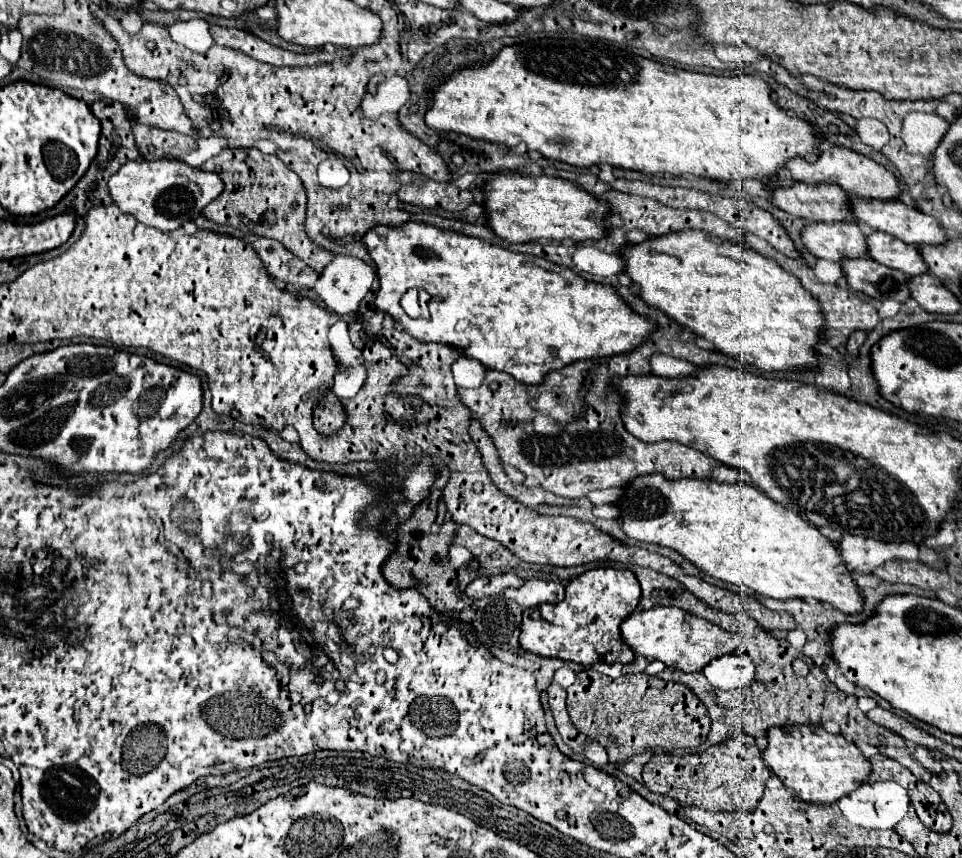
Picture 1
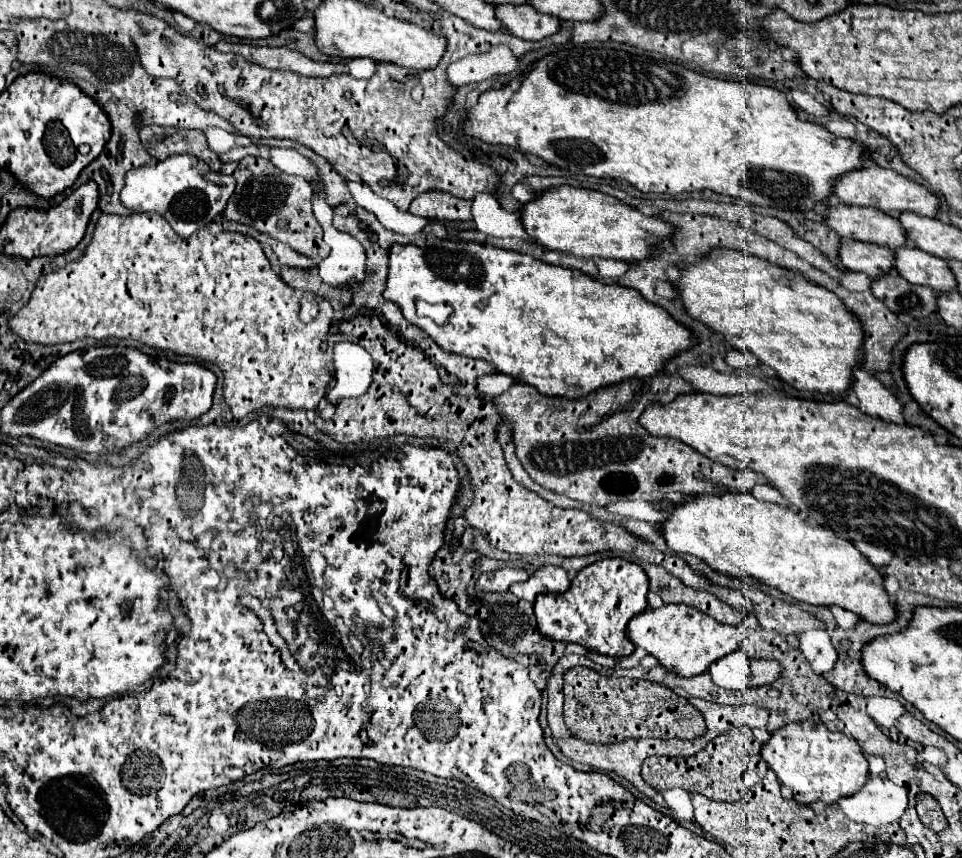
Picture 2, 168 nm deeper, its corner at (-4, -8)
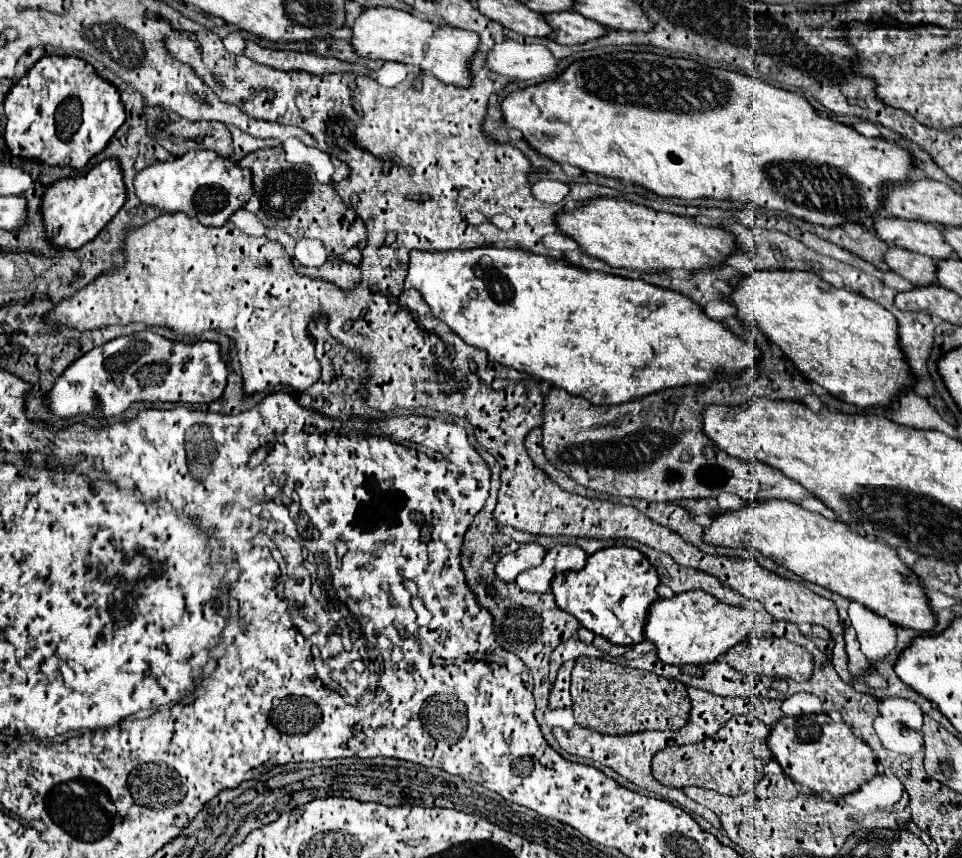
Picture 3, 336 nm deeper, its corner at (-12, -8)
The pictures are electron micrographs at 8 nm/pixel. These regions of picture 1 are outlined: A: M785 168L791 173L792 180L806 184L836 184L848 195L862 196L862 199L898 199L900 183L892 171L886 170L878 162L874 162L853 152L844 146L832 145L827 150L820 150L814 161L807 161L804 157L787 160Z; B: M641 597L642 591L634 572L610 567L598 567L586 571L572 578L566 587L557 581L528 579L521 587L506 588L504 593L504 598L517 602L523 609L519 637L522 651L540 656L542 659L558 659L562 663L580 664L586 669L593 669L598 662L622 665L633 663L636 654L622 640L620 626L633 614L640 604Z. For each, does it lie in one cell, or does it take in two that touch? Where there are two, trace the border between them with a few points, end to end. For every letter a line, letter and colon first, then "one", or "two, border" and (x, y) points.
A: one
B: two, border (565, 587), (564, 597), (560, 601), (556, 603), (540, 603), (523, 611)

